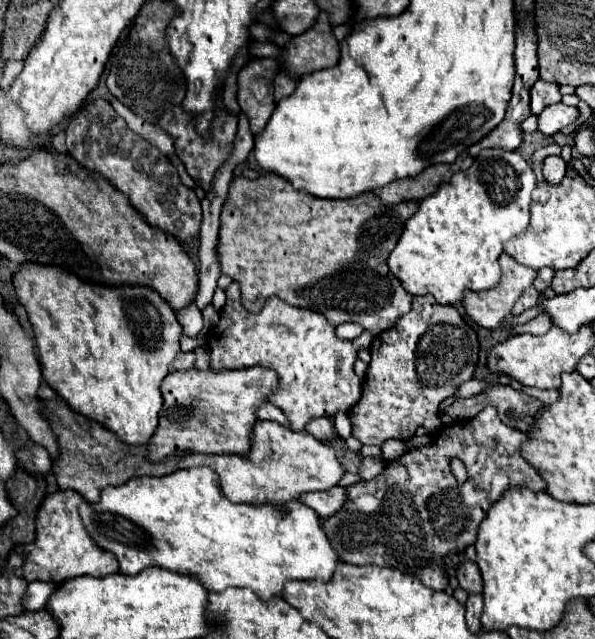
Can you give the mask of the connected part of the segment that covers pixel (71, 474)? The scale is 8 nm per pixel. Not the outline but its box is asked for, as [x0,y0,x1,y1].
[43,401,181,503]

